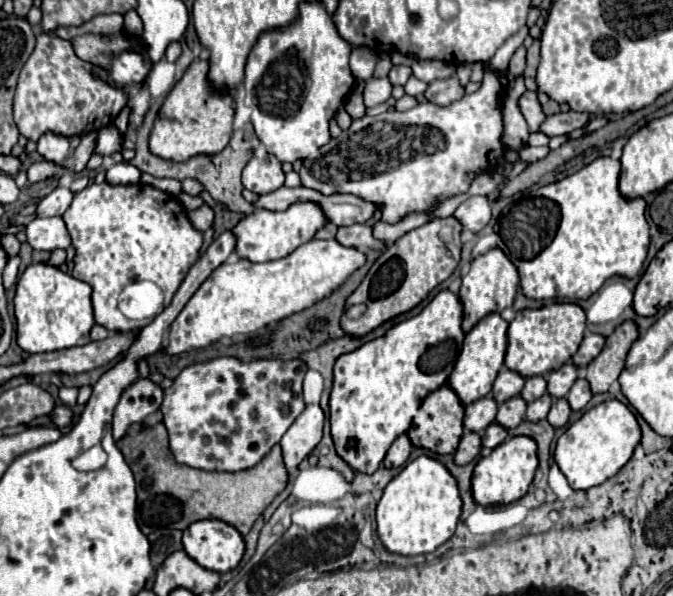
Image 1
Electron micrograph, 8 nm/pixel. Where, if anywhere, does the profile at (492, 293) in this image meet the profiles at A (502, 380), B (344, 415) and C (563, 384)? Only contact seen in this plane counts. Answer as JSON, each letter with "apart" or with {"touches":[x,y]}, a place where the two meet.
{"A":"apart","B":{"touches":[462,313]},"C":"apart"}

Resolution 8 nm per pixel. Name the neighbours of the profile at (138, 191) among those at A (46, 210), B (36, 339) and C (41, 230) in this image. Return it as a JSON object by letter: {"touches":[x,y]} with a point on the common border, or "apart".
{"A":{"touches":[69,205]},"B":{"touches":[90,294]},"C":{"touches":[67,230]}}

